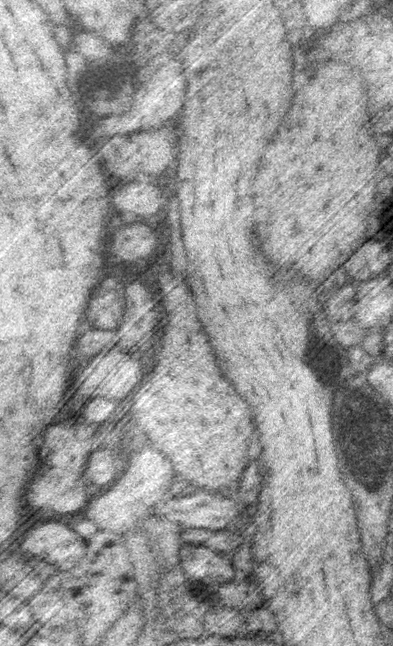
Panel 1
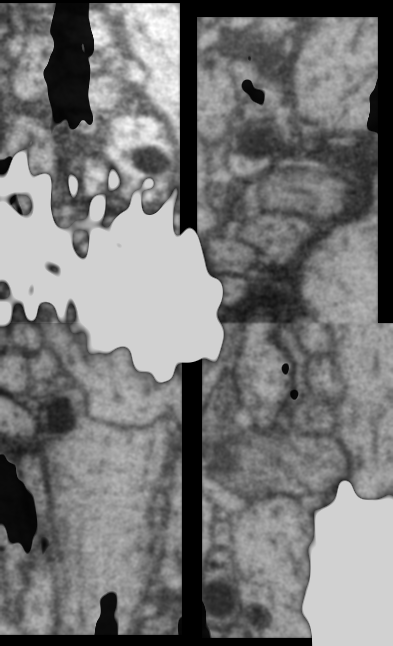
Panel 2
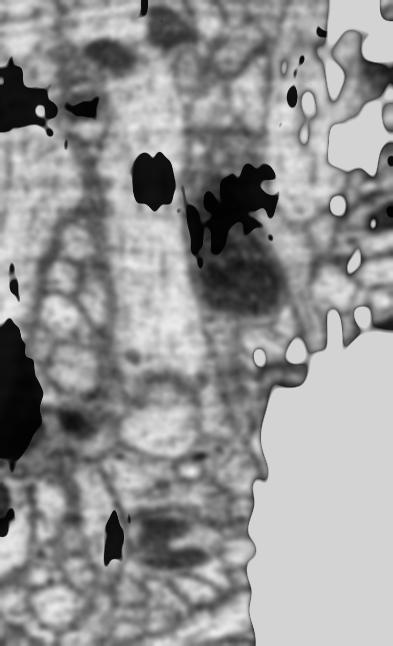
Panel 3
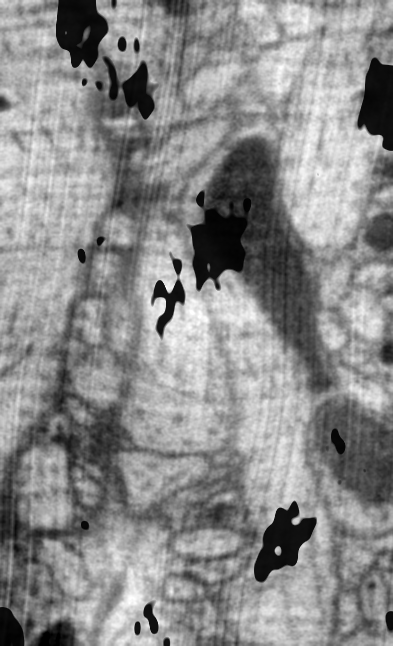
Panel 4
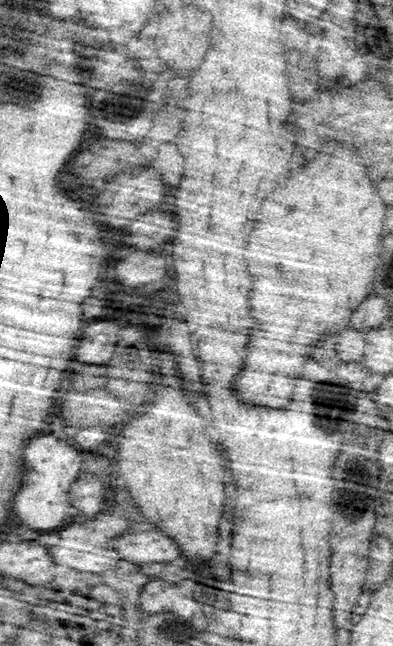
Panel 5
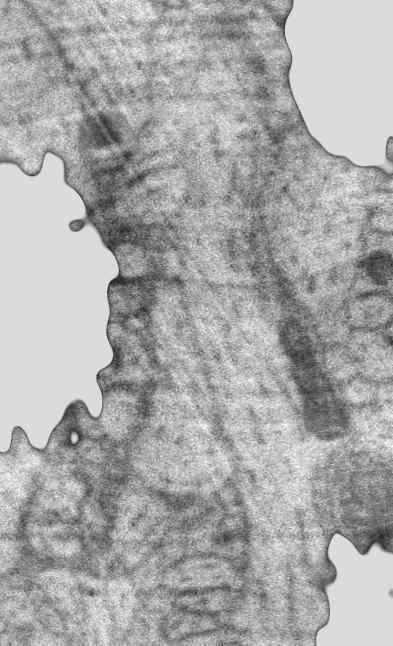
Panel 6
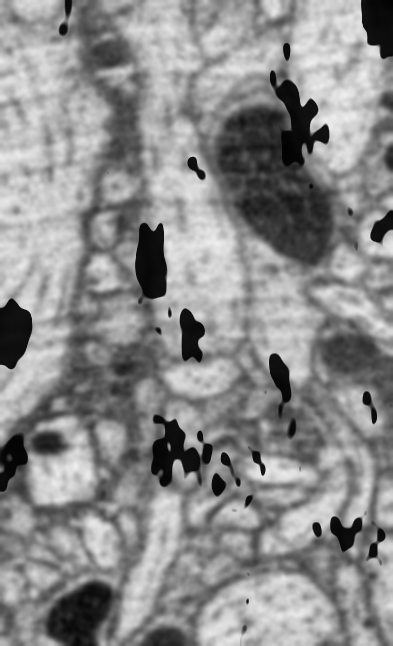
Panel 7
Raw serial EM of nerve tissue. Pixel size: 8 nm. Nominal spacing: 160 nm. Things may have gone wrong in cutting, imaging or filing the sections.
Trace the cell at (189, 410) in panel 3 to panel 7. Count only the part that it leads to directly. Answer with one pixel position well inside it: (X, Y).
(197, 382)

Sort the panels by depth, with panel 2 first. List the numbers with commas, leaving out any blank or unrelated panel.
2, 5, 1, 6, 4, 7, 3

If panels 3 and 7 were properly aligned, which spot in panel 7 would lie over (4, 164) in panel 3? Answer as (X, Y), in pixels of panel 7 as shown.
(30, 120)

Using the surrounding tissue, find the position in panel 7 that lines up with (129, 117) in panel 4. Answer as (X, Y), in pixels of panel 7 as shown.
(127, 65)

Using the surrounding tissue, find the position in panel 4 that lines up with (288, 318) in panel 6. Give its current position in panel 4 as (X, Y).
(287, 291)

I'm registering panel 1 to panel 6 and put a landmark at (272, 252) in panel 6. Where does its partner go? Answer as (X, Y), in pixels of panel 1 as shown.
(275, 194)

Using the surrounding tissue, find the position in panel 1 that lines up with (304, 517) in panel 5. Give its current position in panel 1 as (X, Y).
(323, 491)

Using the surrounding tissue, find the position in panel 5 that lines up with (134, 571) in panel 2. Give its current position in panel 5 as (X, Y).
(253, 594)

